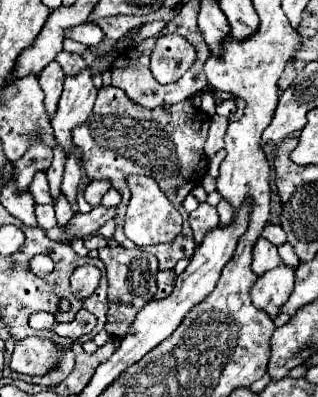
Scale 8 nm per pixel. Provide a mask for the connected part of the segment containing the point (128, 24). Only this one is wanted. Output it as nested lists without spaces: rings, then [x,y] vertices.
[[[108,16],[108,18],[98,18],[96,24],[104,30],[106,38],[110,38],[110,40],[116,42],[128,30],[140,26],[142,22],[140,22],[140,18],[134,18],[134,16]]]

